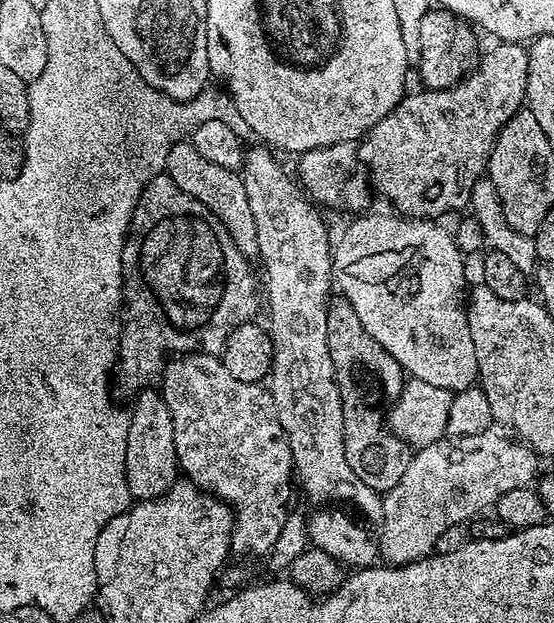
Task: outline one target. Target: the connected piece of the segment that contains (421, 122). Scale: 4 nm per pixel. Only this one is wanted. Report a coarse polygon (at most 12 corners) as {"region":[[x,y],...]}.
{"region":[[497,41],[359,143],[406,218],[469,205],[525,105],[528,52]]}

